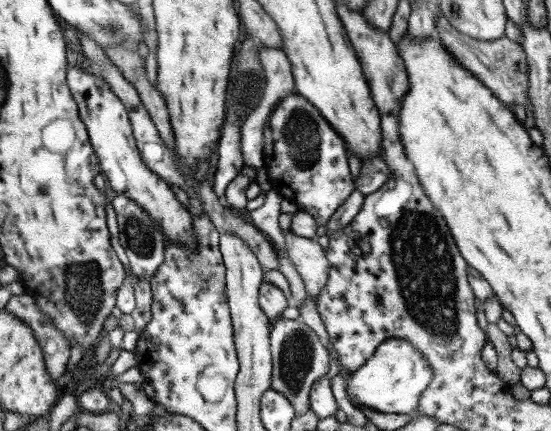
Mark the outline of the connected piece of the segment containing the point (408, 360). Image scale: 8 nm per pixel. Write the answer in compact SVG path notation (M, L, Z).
M408 339L384 341L370 360L349 378L348 399L354 407L369 408L386 414L410 414L418 411L422 393L429 388L434 376L429 359Z

